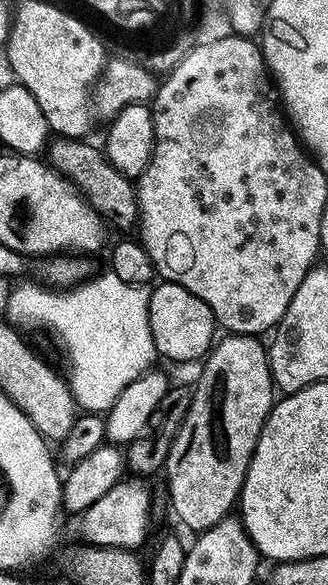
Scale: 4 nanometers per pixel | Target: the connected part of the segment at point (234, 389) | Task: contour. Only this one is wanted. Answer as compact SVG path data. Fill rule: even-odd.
M225 334L203 360L200 380L191 388L190 409L178 429L168 454L168 499L176 519L193 533L218 525L237 506L240 489L248 472L258 437L272 411L274 384L265 344L254 335Z

